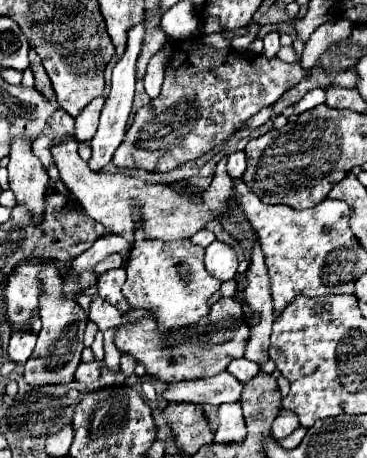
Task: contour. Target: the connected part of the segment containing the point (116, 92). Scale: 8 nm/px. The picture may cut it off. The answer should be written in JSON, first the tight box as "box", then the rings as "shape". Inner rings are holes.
{"box":[88,23,144,171],"shape":[[[144,23],[136,25],[130,29],[128,33],[128,47],[126,47],[126,53],[120,57],[120,61],[116,63],[116,67],[112,69],[112,87],[110,87],[110,95],[106,97],[106,103],[104,103],[104,109],[102,109],[102,117],[100,117],[100,127],[98,127],[98,133],[96,137],[92,139],[92,159],[88,161],[90,169],[92,171],[100,171],[106,163],[110,163],[114,151],[118,149],[118,145],[124,141],[124,135],[126,135],[126,121],[130,117],[130,111],[132,111],[132,99],[134,99],[134,83],[136,83],[136,59],[138,59],[138,53],[140,53],[140,45],[142,45],[142,39],[144,39]]]}

